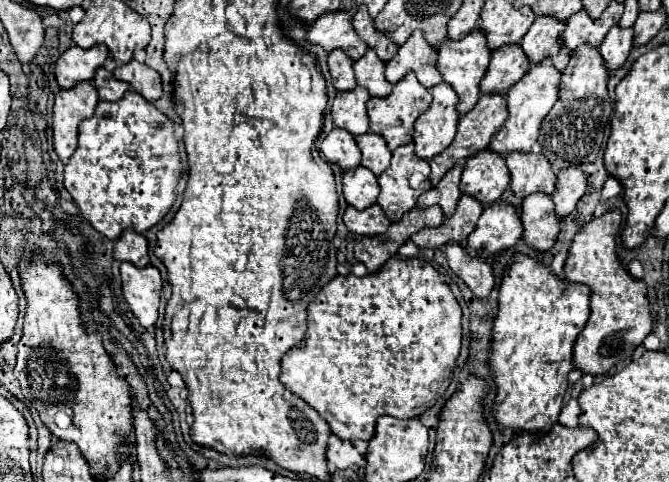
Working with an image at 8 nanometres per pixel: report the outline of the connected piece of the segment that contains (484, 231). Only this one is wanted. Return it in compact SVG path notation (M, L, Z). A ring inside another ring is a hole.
M495 201L483 207L475 231L467 237L467 251L471 255L491 257L513 247L523 235L523 223L511 203Z

